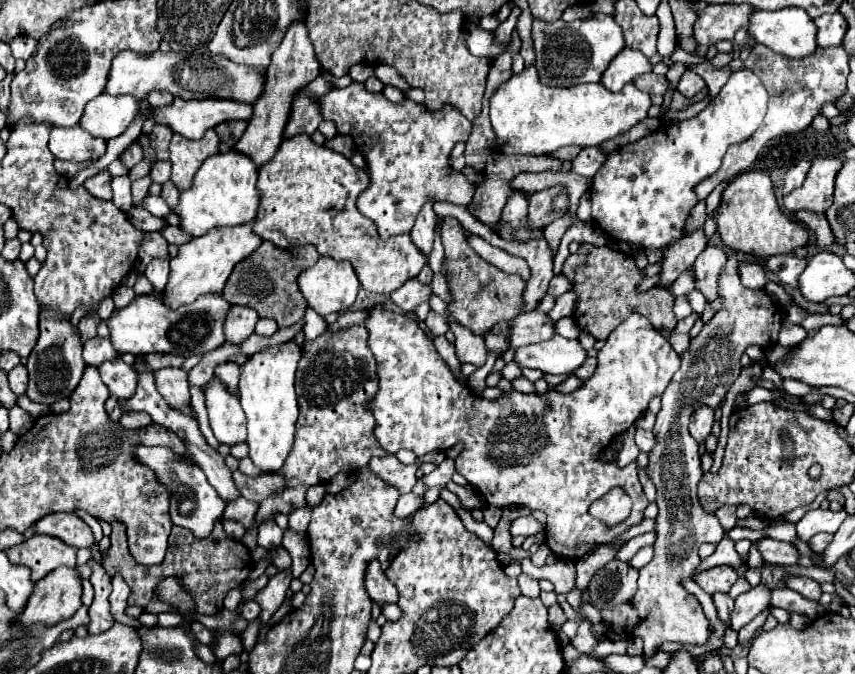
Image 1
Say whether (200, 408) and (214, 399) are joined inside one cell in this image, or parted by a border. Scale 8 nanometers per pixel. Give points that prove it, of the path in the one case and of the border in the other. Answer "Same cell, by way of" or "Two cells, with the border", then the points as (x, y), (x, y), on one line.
Two cells, with the border (202, 388), (205, 394), (205, 405), (209, 413), (209, 423), (220, 444)

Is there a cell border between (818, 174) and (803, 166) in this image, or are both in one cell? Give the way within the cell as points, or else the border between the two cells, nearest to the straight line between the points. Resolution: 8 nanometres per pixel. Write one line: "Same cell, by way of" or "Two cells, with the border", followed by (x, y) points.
Two cells, with the border (784, 196), (803, 185), (811, 168), (812, 160)

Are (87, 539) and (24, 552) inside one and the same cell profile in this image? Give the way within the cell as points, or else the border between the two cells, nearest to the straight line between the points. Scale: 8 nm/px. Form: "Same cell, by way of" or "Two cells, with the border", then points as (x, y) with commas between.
Two cells, with the border (37, 534), (57, 537), (64, 543), (67, 543), (67, 545), (72, 545), (73, 547), (76, 547), (78, 550)

